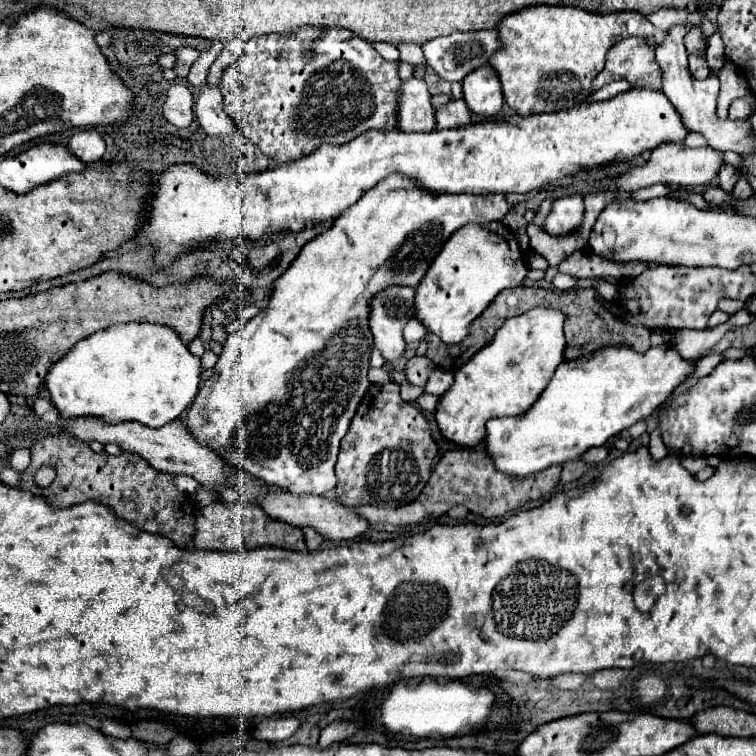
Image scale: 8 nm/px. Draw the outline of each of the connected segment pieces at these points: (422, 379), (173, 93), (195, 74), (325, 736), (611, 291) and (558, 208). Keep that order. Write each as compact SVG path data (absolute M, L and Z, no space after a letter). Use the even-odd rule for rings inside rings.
M412 356L404 366L406 382L416 384L416 386L424 386L432 370L434 370L434 364L426 356Z
M172 84L166 92L164 116L174 126L190 126L192 124L192 94L182 84Z
M212 42L212 46L196 58L196 62L194 62L192 68L190 68L190 74L186 76L186 80L188 80L192 86L202 86L202 84L206 82L206 74L208 74L208 70L210 70L212 62L214 62L214 60L218 58L218 54L222 52L222 48L224 48L222 42Z
M332 722L330 726L326 726L322 732L320 732L320 740L318 740L318 746L320 748L328 748L336 742L342 742L346 738L350 738L358 728L352 724L352 722Z
M598 280L596 292L598 292L604 300L612 302L612 300L618 298L618 284L616 284L616 282L608 282L608 280Z
M562 196L554 200L550 214L546 216L544 230L550 236L572 234L582 226L584 220L584 200L582 196Z

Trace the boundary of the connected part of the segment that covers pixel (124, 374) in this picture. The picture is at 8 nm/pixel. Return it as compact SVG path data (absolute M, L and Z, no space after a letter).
M118 324L118 326L110 326L102 332L96 332L92 334L90 338L84 338L82 342L78 342L74 346L74 350L70 350L70 354L66 354L66 358L58 360L46 374L46 390L48 390L48 398L50 402L54 404L54 408L60 412L62 418L86 418L86 416L92 416L92 418L102 418L102 422L140 422L148 428L160 428L172 420L176 420L194 400L194 396L198 394L198 384L200 384L200 358L198 356L192 356L190 350L180 342L178 334L172 330L172 328L166 328L166 326L156 326L156 324Z

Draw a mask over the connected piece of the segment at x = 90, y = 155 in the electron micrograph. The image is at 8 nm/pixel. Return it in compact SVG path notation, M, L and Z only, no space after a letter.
M80 130L70 138L68 148L84 164L90 164L90 162L102 160L106 144L104 144L104 138L100 136L100 132L96 132L96 130Z

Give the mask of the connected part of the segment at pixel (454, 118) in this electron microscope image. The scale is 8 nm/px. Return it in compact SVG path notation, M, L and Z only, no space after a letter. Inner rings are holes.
M450 100L446 106L434 108L434 116L436 116L438 130L470 124L470 110L464 100Z

